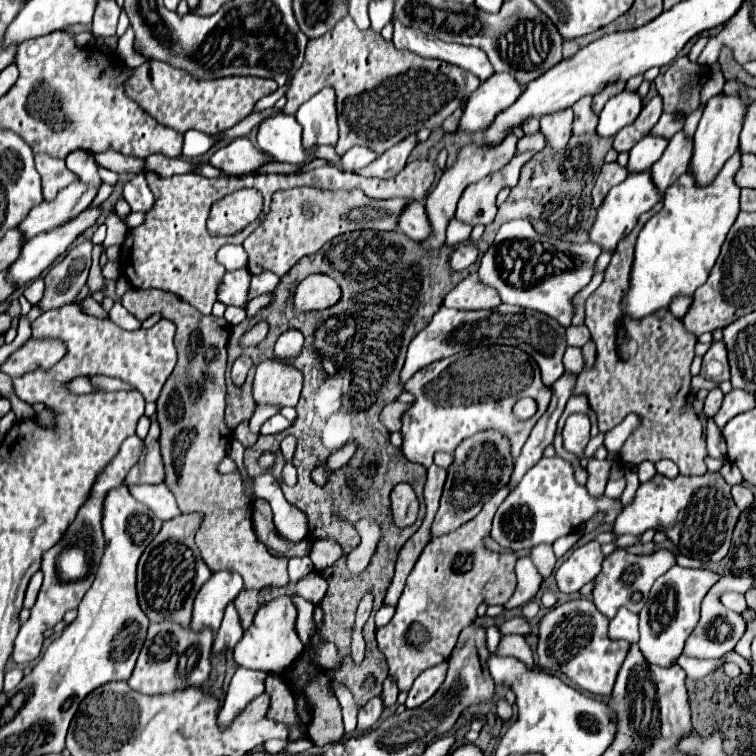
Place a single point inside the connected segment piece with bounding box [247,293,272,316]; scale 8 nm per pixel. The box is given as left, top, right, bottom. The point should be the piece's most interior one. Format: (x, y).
(257, 303)

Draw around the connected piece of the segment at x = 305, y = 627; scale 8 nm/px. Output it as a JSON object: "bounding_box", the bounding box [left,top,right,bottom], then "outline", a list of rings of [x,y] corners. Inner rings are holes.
{"bounding_box":[291,594,315,642],"outline":[[[293,594],[291,600],[295,604],[301,604],[301,612],[299,612],[299,620],[297,620],[297,632],[299,632],[299,638],[303,642],[309,642],[311,636],[313,636],[313,632],[315,632],[315,622],[313,622],[313,610],[315,610],[315,606],[309,600],[305,600],[305,598],[297,596],[297,594]]]}

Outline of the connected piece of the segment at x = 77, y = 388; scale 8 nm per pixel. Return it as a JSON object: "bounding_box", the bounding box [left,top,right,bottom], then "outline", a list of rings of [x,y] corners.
{"bounding_box":[67,377,93,394],"outline":[[[77,377],[67,384],[67,390],[73,394],[87,394],[93,392],[93,386],[88,377]]]}

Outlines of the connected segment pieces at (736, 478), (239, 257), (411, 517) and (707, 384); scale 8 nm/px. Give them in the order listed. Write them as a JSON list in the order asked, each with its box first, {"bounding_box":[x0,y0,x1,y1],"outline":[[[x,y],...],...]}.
[{"bounding_box":[719,461,743,486],"outline":[[[728,461],[722,466],[719,472],[731,486],[743,482],[743,477],[739,469]]]},{"bounding_box":[217,244,247,270],"outline":[[[225,244],[217,252],[217,262],[225,266],[225,270],[235,270],[247,266],[247,254],[241,244]]]},{"bounding_box":[391,484,419,526],"outline":[[[397,484],[391,490],[391,510],[393,510],[393,522],[395,526],[411,526],[417,518],[419,502],[409,484]]]},{"bounding_box":[691,375,718,394],"outline":[[[701,375],[693,376],[691,379],[691,392],[695,394],[702,389],[710,391],[716,387],[718,387],[718,384],[711,380],[706,380]]]}]

